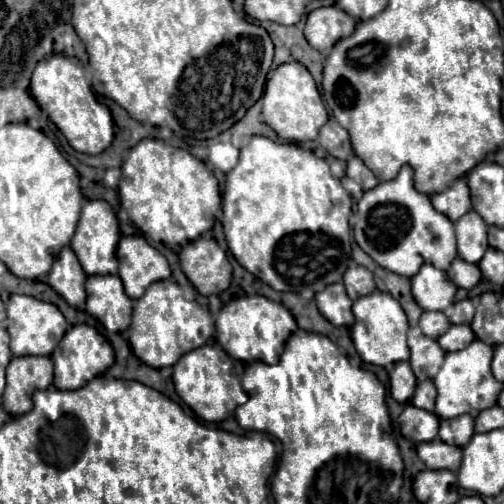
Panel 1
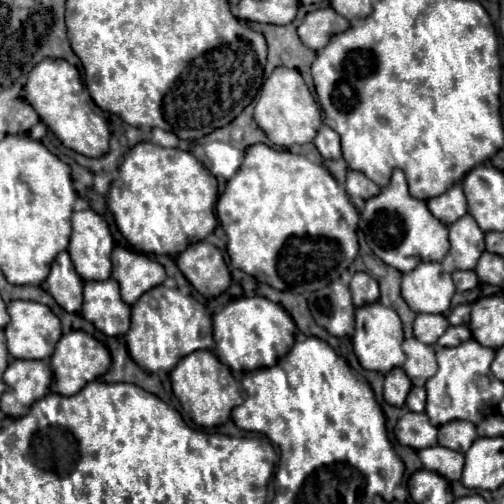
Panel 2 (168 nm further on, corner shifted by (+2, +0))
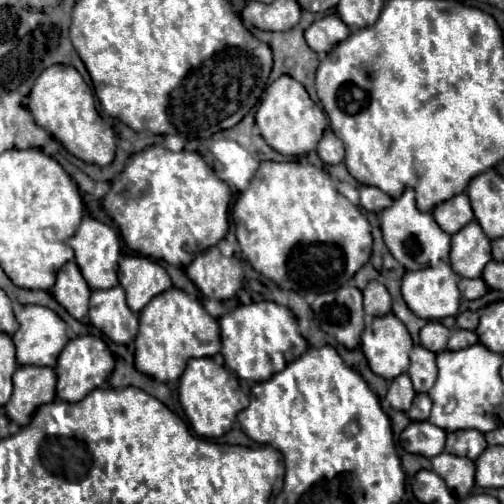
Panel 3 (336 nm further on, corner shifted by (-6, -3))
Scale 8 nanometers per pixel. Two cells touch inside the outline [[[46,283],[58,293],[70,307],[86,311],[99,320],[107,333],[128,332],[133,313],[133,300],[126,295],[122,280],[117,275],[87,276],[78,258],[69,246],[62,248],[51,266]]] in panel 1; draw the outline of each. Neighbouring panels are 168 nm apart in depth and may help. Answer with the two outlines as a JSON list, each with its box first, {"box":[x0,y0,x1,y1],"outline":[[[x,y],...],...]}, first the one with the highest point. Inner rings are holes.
[{"box":[46,246,87,311],"outline":[[[69,246],[62,248],[51,266],[46,283],[58,293],[70,307],[85,311],[87,292],[83,272],[78,258]]]},{"box":[85,275,133,333],"outline":[[[117,275],[87,276],[85,311],[99,320],[107,333],[128,332],[133,313],[133,300],[126,295]]]}]

